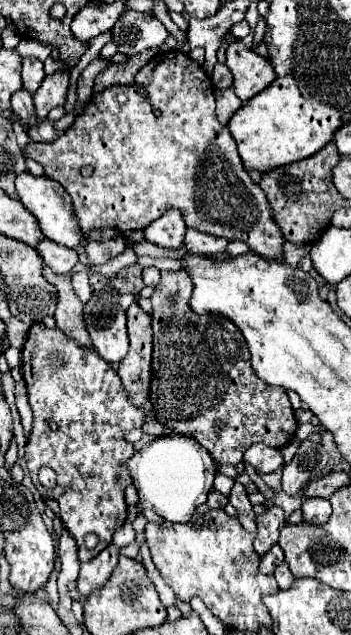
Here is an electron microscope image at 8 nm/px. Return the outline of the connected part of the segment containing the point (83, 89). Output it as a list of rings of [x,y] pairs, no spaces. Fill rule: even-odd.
[[[98,56],[96,60],[92,60],[92,62],[84,68],[84,72],[82,72],[80,78],[78,78],[78,102],[84,104],[84,102],[92,96],[94,78],[96,78],[96,74],[98,74],[100,70],[104,70],[104,68],[108,68],[108,62],[106,62],[102,56]]]

